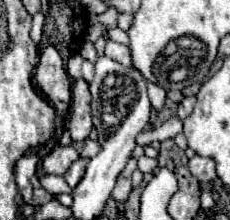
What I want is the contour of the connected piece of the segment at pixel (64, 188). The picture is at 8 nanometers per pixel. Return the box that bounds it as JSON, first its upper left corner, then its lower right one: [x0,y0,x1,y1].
[41,175,73,195]

